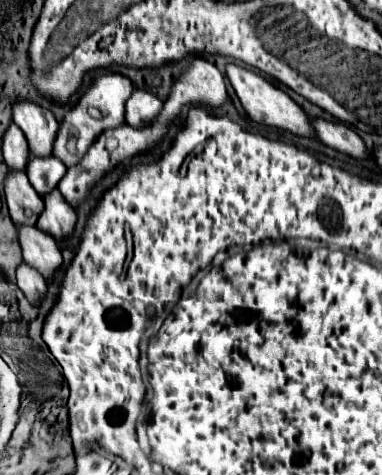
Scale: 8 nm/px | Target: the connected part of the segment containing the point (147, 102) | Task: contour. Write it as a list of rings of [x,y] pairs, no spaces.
[[[134,87],[132,95],[126,101],[126,121],[132,123],[132,127],[144,127],[144,123],[150,123],[156,117],[156,111],[160,111],[162,101],[158,95],[154,95],[148,89]]]

